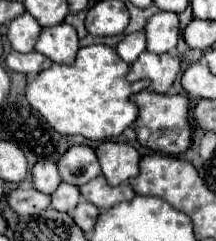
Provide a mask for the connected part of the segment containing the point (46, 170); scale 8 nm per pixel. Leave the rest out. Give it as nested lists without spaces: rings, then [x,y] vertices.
[[[43,160],[41,164],[35,164],[35,166],[31,168],[31,174],[33,174],[33,188],[37,188],[39,192],[53,194],[55,188],[61,184],[57,166],[55,166],[53,162]]]

